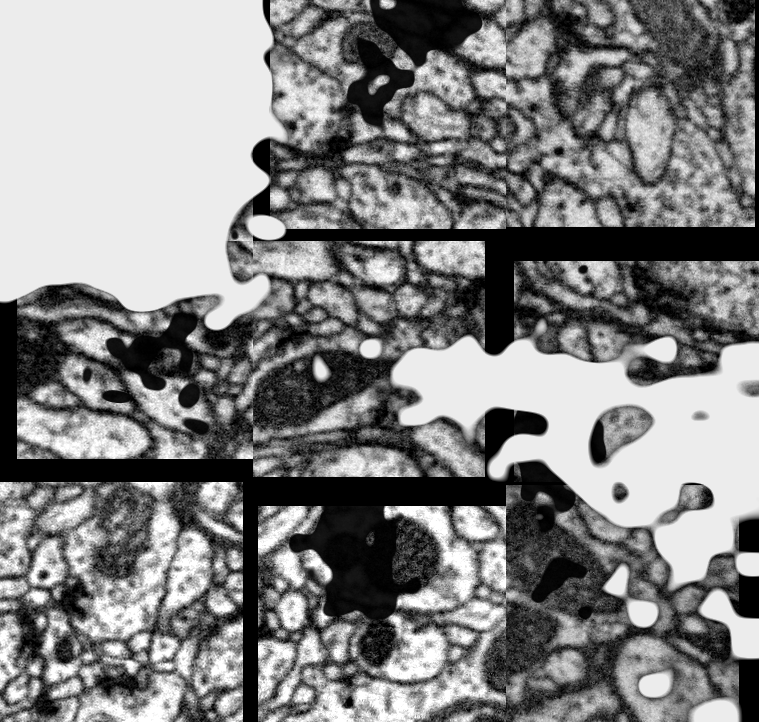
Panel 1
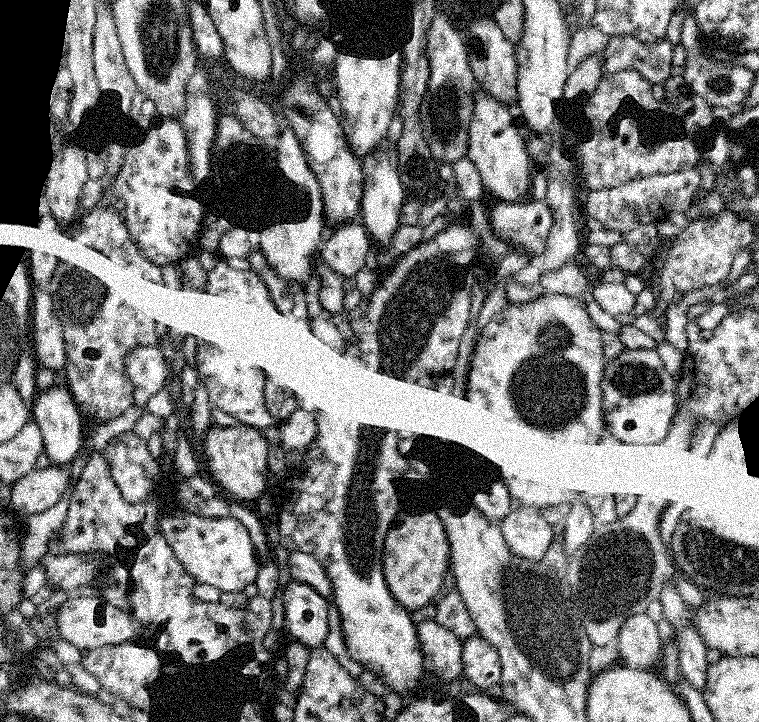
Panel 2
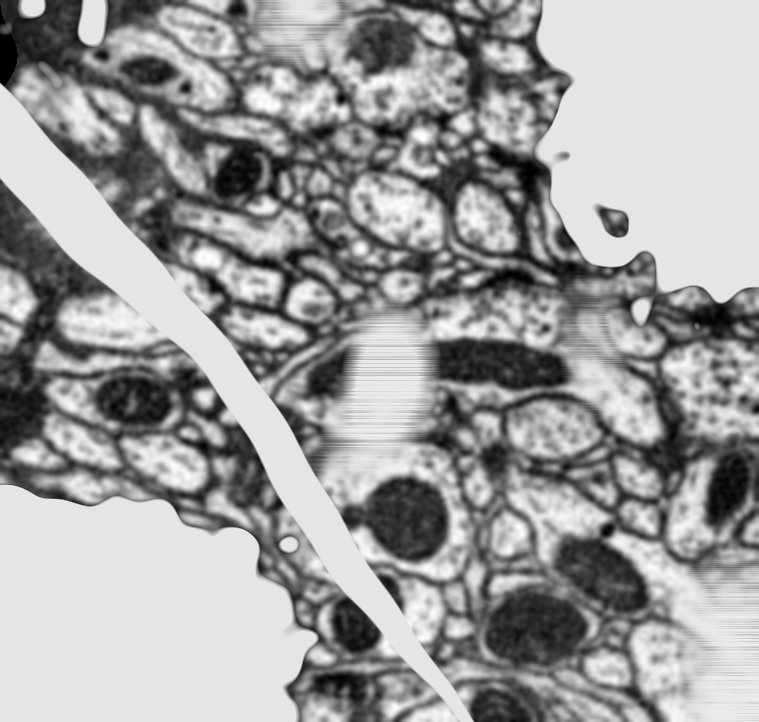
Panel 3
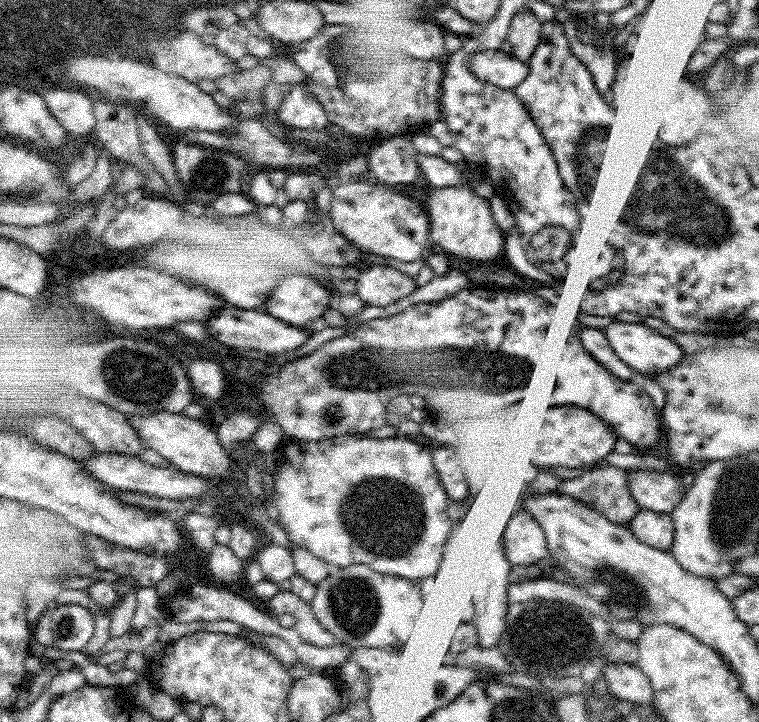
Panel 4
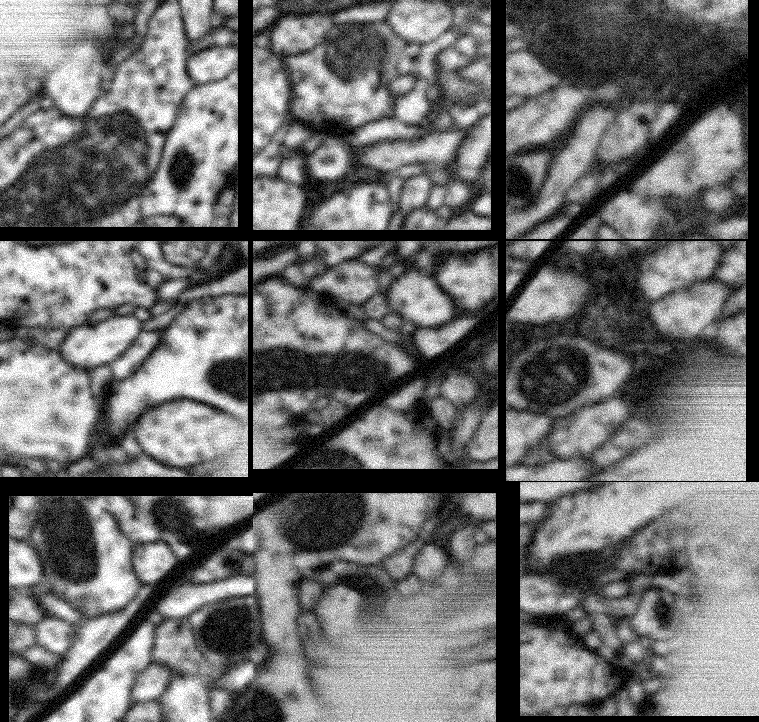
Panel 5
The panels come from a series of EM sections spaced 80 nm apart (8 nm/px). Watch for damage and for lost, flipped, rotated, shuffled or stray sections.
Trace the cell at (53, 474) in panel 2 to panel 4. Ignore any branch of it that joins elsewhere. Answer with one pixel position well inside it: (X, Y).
(524, 31)

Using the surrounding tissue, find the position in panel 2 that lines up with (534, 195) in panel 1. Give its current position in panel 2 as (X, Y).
(193, 519)

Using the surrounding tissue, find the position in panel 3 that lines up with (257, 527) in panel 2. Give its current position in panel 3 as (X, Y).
(551, 263)

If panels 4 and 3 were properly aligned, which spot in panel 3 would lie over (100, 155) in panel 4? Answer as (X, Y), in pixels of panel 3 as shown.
(136, 144)

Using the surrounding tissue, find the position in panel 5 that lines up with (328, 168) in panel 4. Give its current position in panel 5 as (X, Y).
(395, 167)

